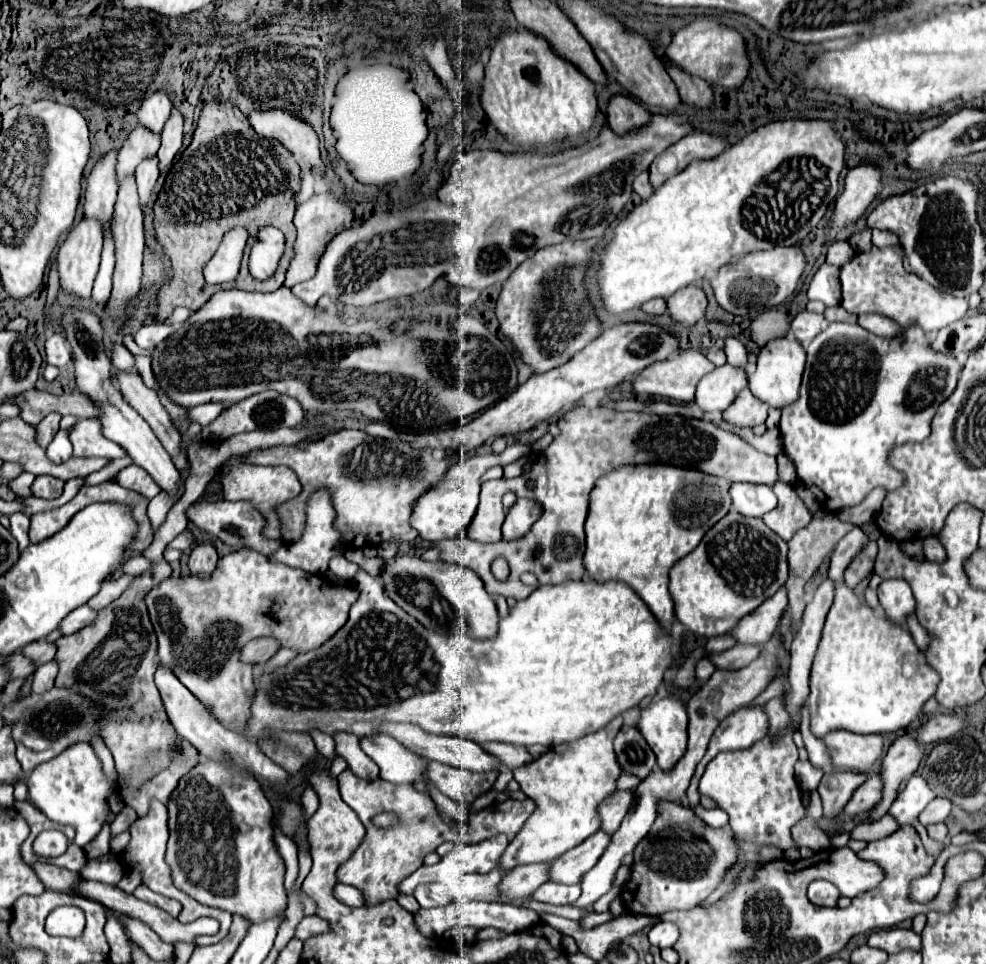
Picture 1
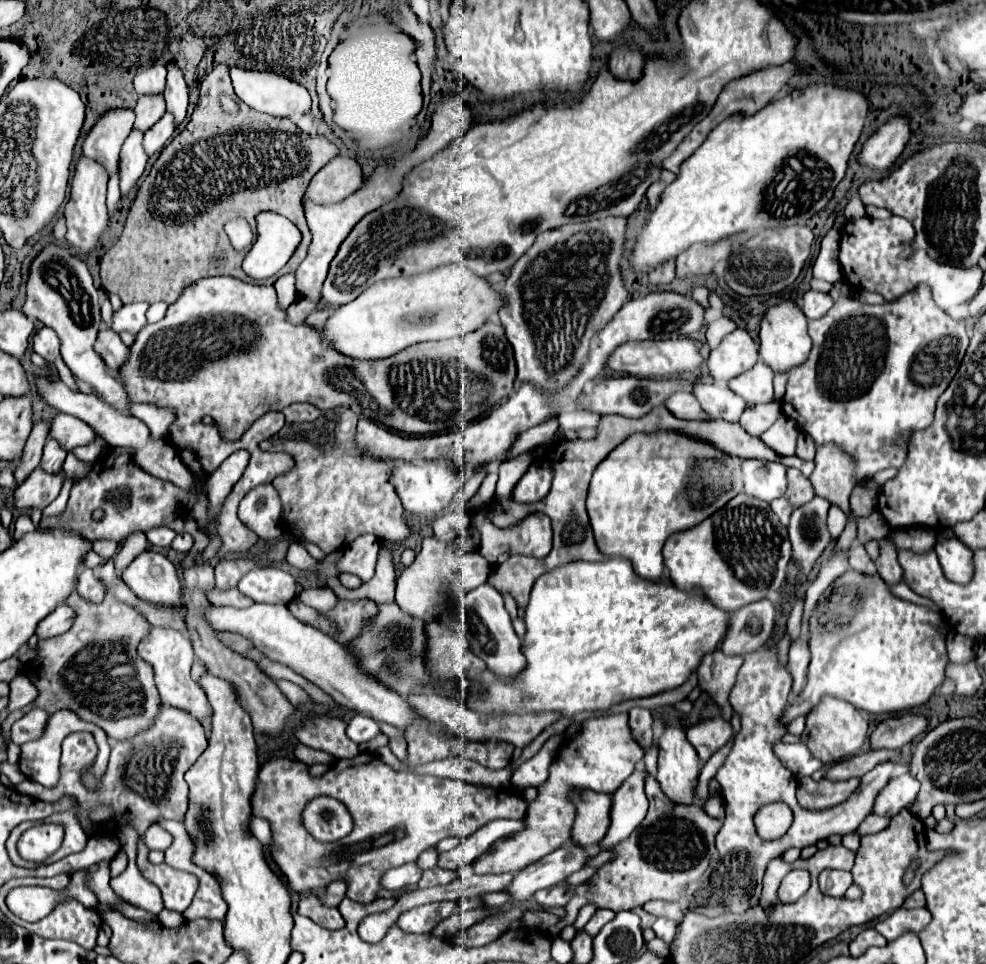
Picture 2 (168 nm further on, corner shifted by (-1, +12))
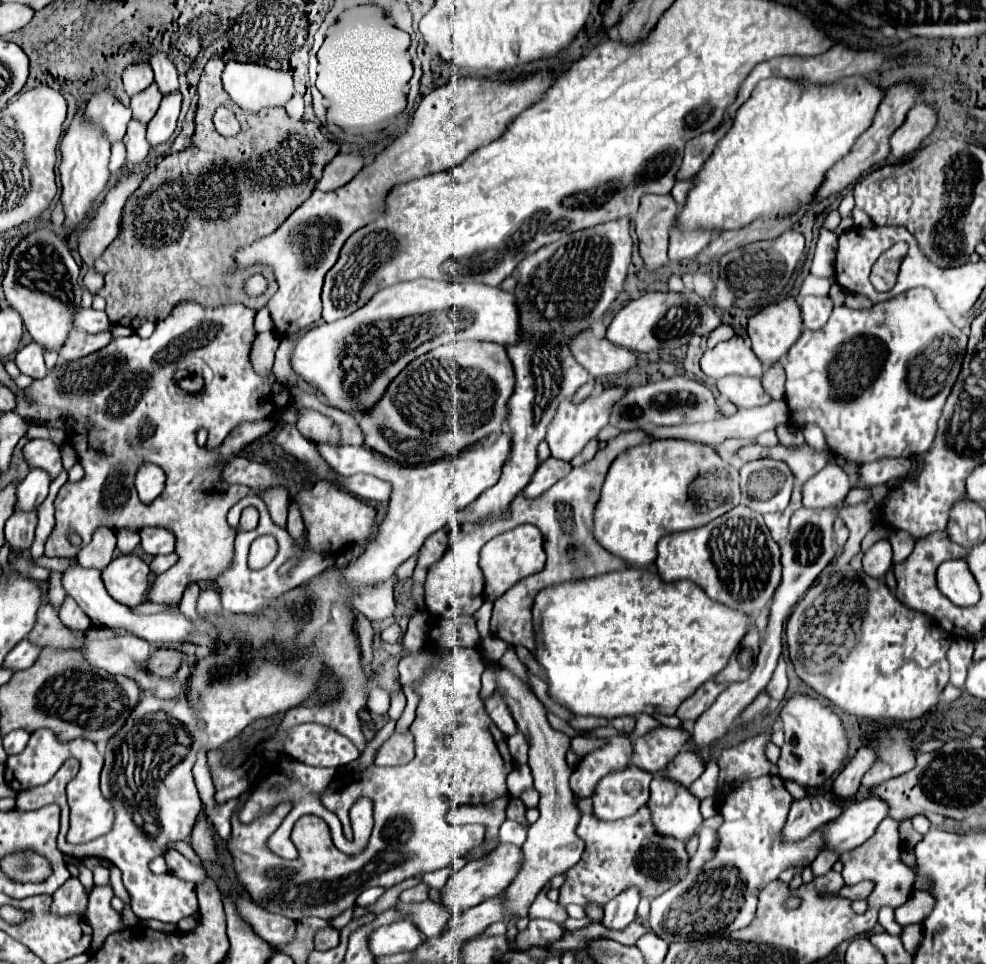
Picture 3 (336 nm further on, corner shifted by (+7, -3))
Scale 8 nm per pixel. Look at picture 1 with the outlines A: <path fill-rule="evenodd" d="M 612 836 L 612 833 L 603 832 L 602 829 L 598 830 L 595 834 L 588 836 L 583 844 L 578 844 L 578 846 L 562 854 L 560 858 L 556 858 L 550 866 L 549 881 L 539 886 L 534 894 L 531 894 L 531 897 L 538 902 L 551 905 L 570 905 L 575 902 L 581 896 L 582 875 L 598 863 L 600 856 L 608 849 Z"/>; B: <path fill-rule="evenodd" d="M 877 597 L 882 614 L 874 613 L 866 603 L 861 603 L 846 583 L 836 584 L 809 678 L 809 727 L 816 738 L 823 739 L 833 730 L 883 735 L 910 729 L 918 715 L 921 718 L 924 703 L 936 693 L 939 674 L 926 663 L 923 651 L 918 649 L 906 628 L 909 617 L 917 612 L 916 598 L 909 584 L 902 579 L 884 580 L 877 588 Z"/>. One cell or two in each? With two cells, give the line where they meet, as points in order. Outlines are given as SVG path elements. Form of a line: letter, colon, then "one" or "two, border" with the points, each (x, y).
A: two, border (549, 881), (565, 883), (580, 883)
B: two, border (881, 614), (890, 622), (905, 627)

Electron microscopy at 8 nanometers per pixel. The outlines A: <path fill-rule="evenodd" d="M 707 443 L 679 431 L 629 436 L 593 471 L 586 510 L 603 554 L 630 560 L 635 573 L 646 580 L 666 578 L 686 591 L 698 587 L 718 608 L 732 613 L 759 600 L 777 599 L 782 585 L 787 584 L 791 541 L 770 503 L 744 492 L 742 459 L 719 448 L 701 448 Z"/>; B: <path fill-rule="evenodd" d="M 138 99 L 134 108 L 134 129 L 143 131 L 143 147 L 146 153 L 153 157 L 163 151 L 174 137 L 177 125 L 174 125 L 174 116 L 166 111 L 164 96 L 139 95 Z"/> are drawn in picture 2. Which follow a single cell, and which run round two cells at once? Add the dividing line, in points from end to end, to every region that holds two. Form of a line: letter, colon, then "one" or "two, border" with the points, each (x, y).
A: two, border (743, 491), (698, 523), (687, 529), (675, 531), (664, 542), (661, 554), (666, 577)
B: two, border (165, 110), (164, 114), (143, 132)

